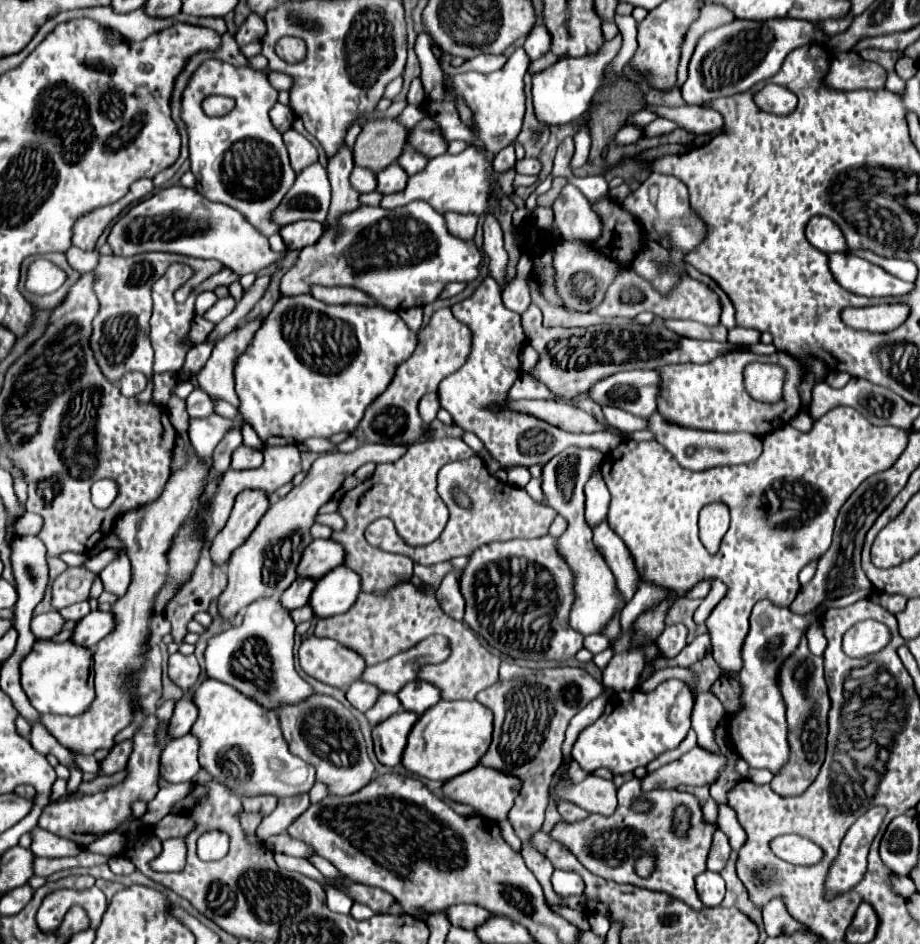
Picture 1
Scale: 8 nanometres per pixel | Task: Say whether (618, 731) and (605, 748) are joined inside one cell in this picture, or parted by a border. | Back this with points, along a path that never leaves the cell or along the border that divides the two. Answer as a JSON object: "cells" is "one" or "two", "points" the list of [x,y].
{"cells":"one","points":[[612,750]]}

